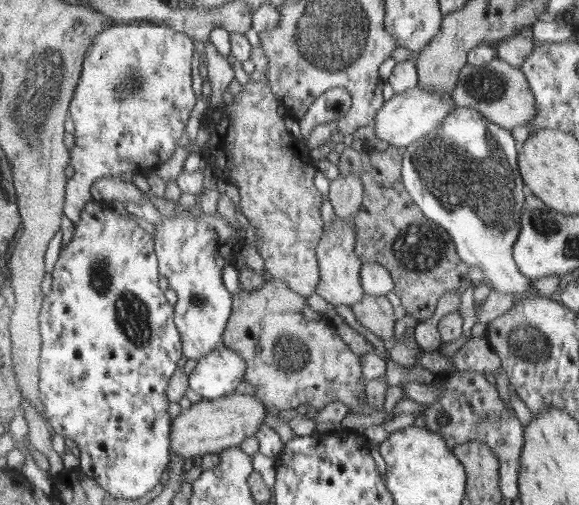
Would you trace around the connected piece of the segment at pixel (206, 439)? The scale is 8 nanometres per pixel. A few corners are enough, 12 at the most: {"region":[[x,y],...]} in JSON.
{"region":[[250,394],[191,404],[172,453],[196,462],[240,447],[273,409]]}

